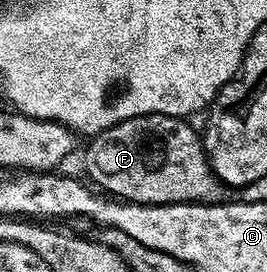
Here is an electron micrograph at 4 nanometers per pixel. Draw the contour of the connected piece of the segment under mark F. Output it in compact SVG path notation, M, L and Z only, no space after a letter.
M162 114L136 115L129 120L109 123L105 132L87 141L88 149L84 152L84 168L89 176L87 179L97 189L121 200L133 200L135 204L221 203L225 199L225 185L220 183L210 166L201 133L195 132L188 123L187 119Z

